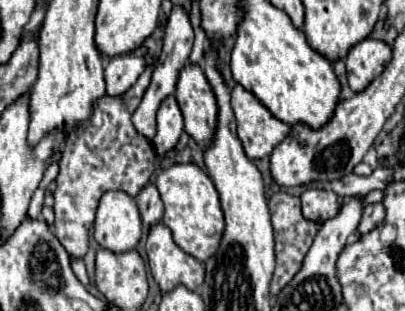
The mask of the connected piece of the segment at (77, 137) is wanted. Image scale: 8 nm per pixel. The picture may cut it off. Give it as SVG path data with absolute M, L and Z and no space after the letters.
M152 66L140 74L136 86L132 86L128 94L120 98L100 98L90 122L82 124L74 134L70 134L64 144L60 174L56 178L58 188L54 192L54 234L70 258L84 258L88 250L88 228L94 224L94 214L102 194L108 190L122 190L128 196L136 196L154 172L156 152L152 150L150 142L136 134L130 122L132 112L140 104L150 84L150 76Z

